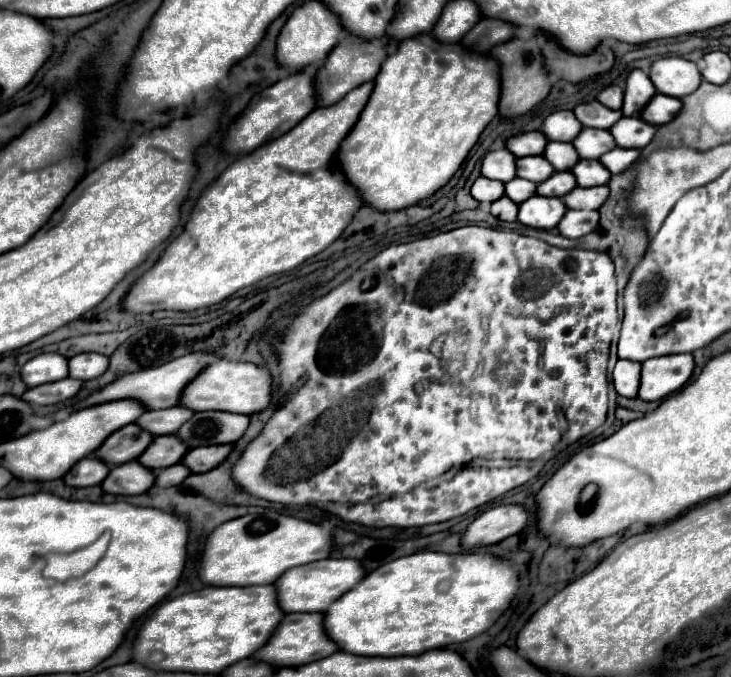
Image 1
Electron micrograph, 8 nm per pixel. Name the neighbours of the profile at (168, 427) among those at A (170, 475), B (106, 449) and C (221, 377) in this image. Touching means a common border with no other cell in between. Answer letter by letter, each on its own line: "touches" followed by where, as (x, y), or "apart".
A: apart
B: touches (145, 429)
C: touches (187, 407)

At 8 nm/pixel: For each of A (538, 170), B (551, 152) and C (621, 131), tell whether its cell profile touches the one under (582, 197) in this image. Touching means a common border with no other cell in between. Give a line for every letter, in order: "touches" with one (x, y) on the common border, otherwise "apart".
A: apart
B: apart
C: apart

